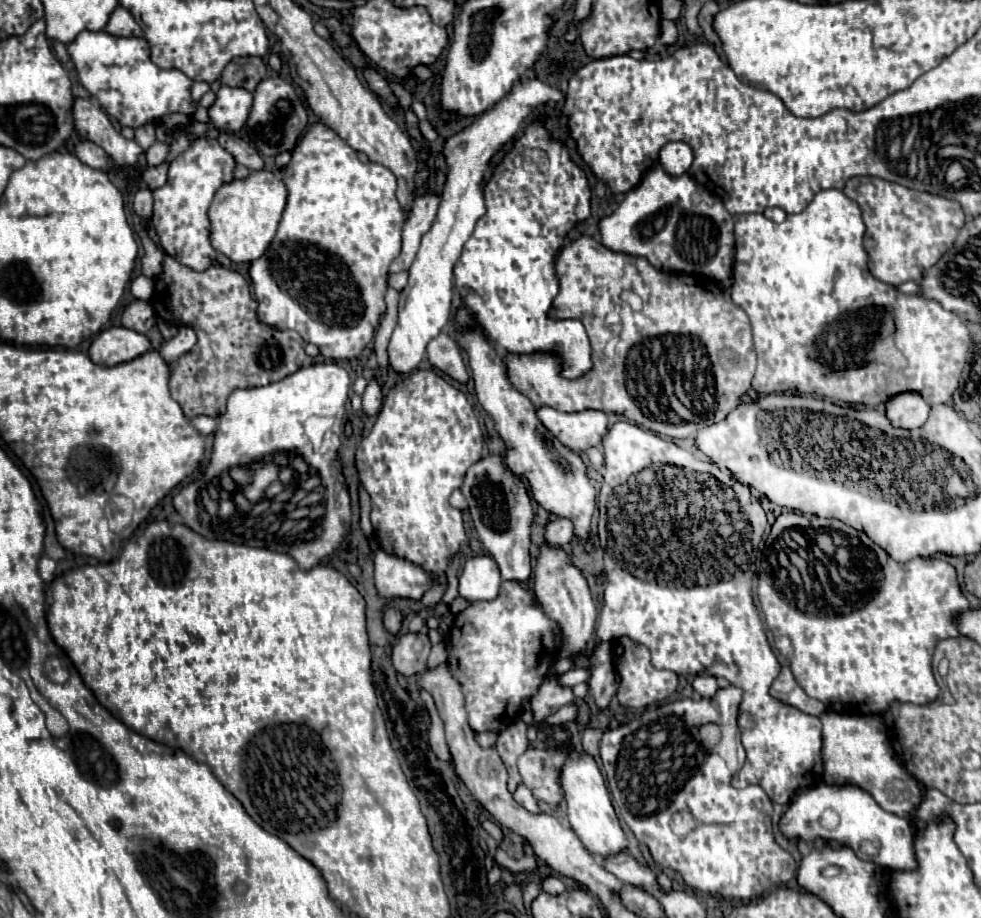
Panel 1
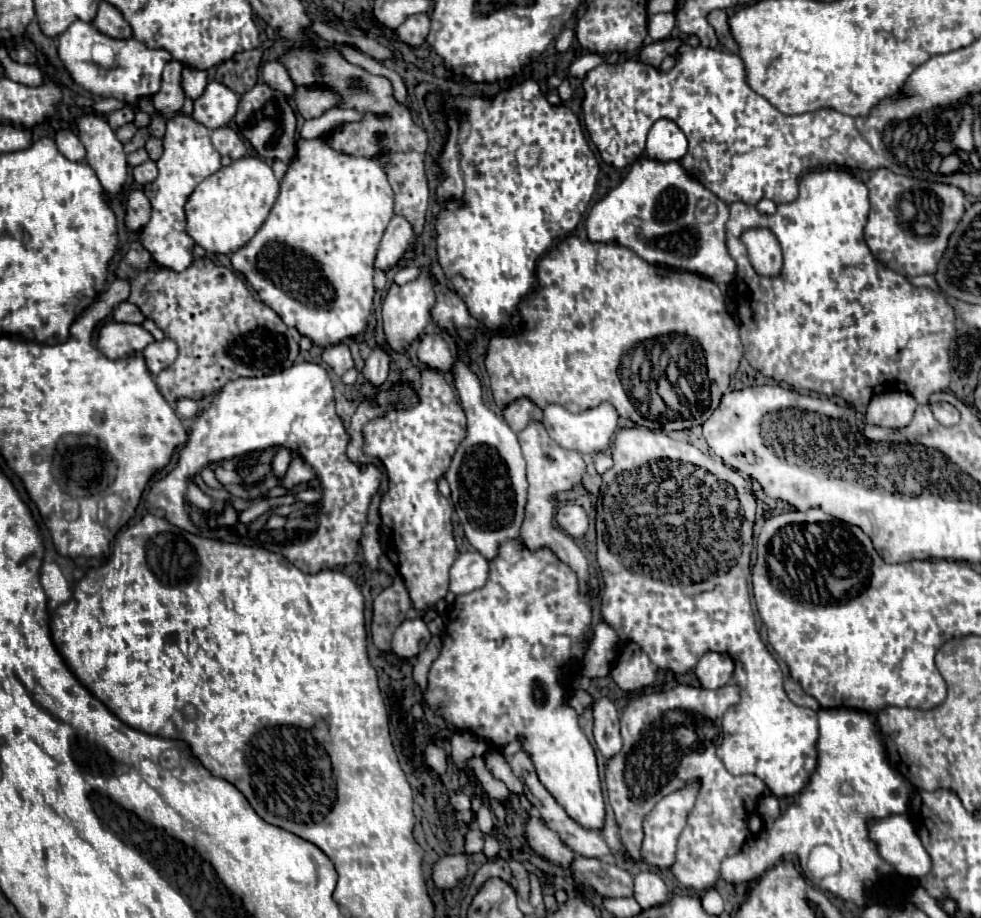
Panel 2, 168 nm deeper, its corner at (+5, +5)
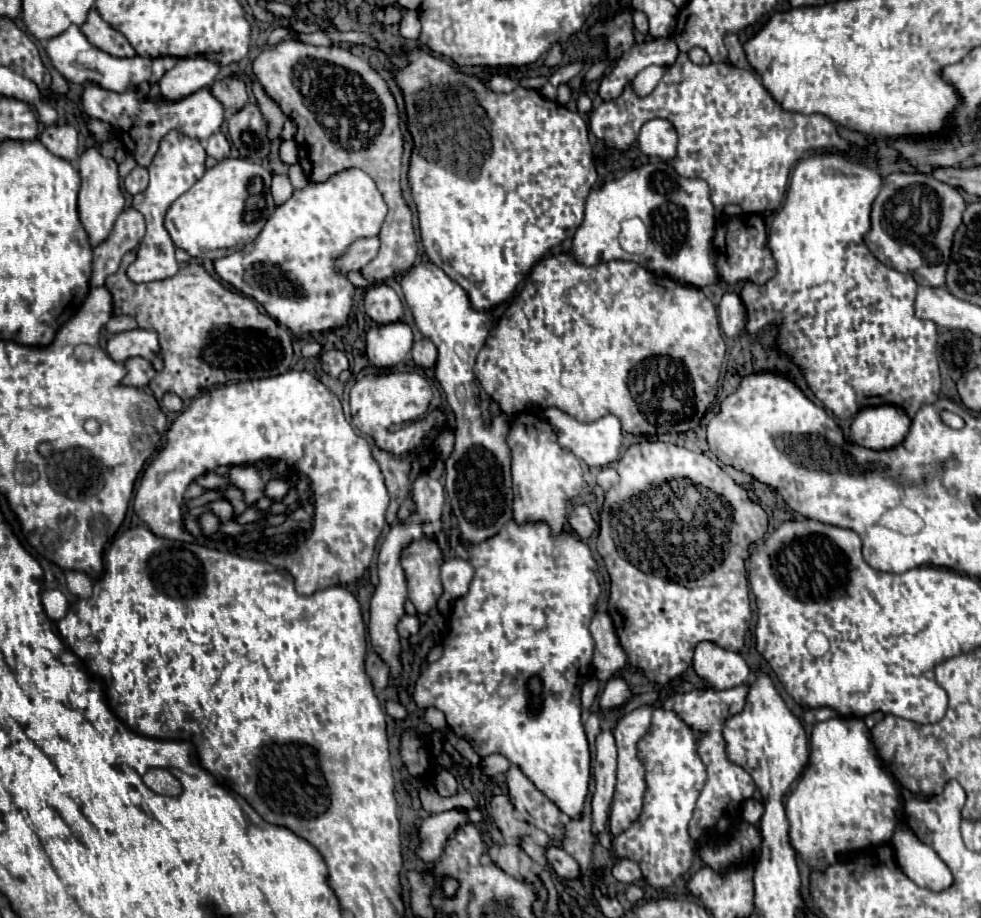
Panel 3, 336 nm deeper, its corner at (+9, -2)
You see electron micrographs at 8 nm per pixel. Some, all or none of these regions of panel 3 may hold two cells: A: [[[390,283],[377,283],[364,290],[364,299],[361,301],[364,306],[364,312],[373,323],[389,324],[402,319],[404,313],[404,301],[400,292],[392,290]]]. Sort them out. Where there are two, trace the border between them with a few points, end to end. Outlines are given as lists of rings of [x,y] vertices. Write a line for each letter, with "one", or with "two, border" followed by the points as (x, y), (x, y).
A: one

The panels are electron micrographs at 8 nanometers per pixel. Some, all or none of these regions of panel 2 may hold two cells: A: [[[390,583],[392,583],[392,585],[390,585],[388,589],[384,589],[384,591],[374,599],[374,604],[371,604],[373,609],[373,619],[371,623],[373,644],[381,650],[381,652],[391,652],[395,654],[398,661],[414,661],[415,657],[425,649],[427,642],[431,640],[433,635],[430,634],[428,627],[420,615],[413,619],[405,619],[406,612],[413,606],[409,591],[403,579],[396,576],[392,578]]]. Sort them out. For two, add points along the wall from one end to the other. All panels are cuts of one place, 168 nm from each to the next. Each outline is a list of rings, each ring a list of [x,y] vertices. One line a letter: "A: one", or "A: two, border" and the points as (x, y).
A: two, border (405, 619), (393, 632), (390, 642), (391, 651)

